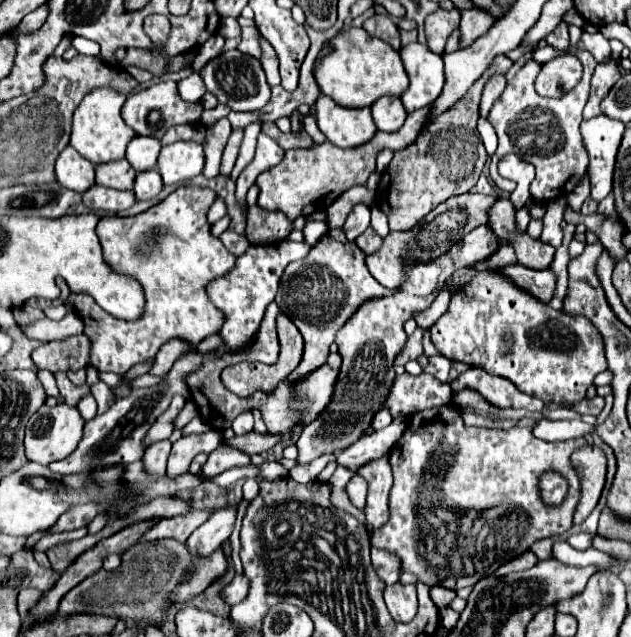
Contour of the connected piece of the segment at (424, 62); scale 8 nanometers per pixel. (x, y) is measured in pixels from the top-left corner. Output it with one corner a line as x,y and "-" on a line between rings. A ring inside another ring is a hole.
413,42
399,50
405,70
409,74
409,88
403,92
401,102
407,112
415,112
435,102
443,90
443,60
433,54
425,44

